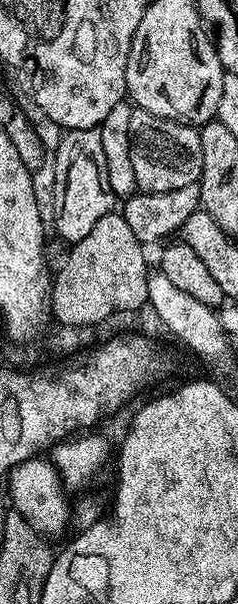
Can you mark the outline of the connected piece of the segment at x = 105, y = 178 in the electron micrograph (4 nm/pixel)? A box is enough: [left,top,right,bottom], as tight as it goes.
[53,128,117,243]

